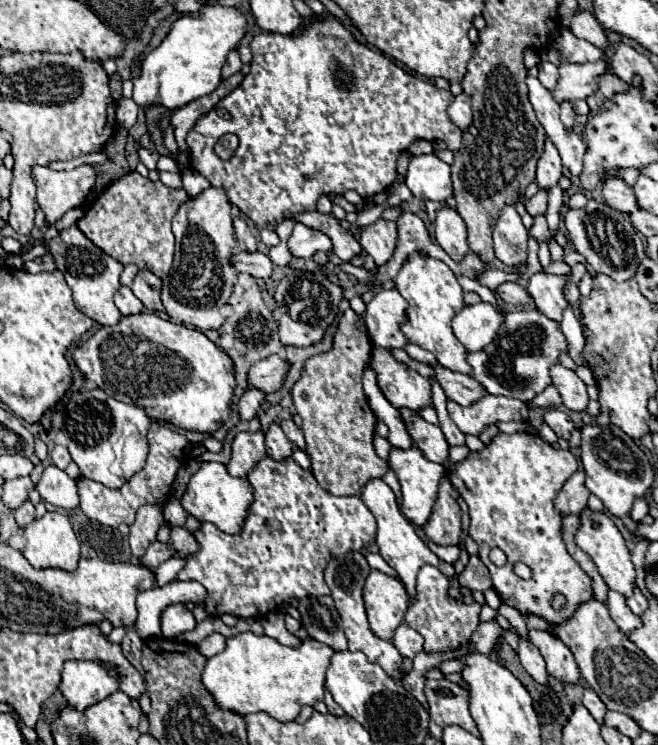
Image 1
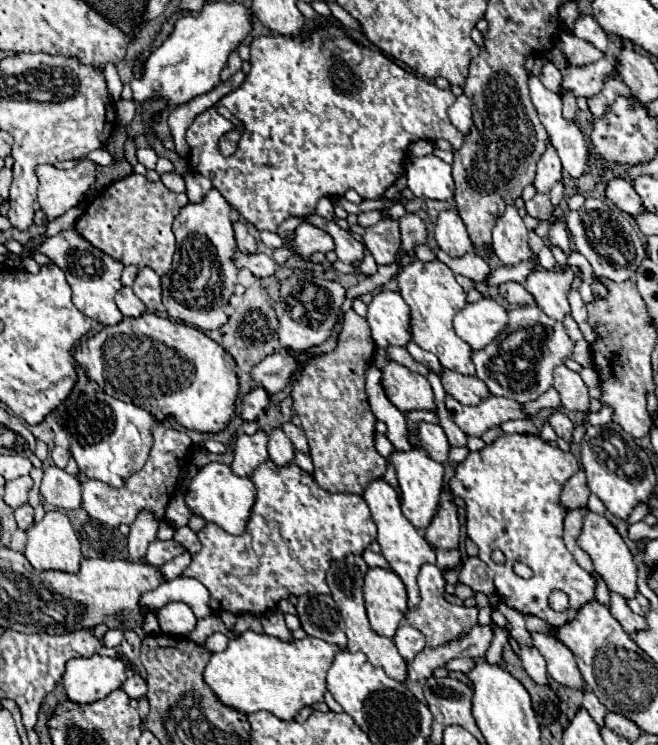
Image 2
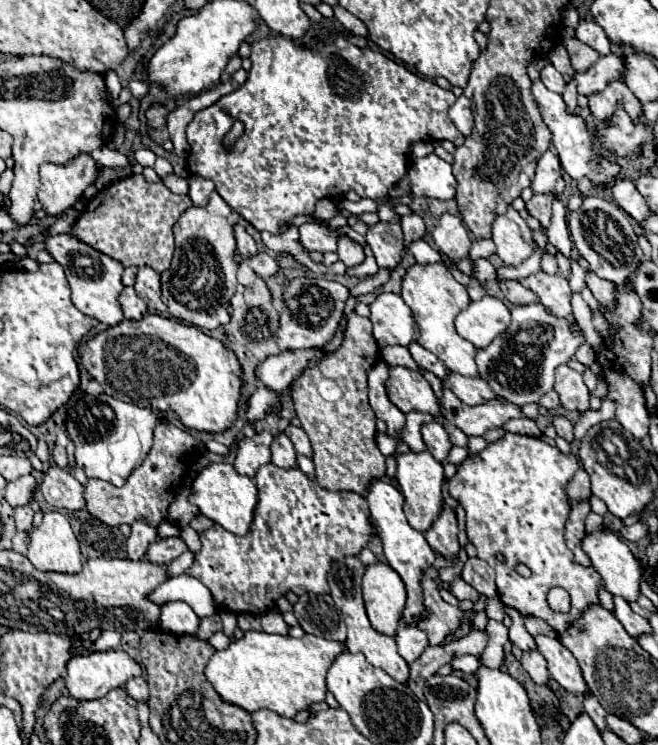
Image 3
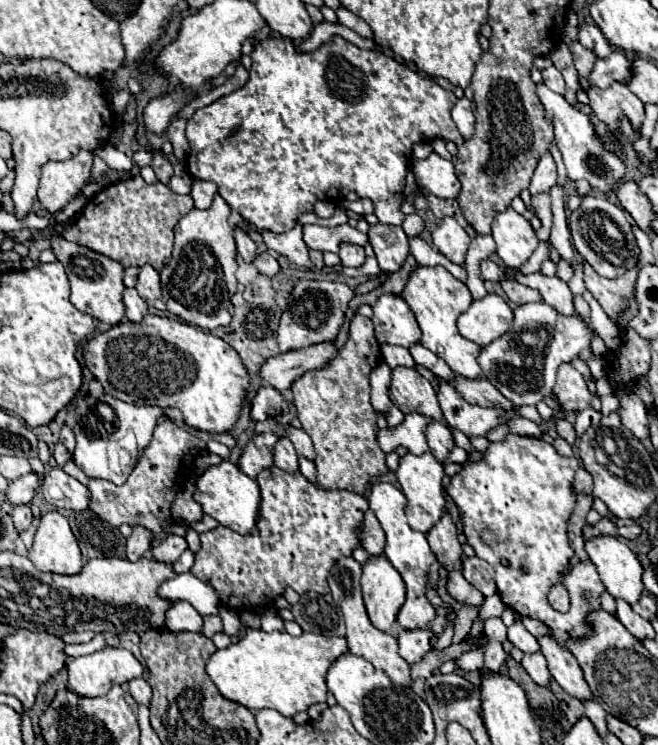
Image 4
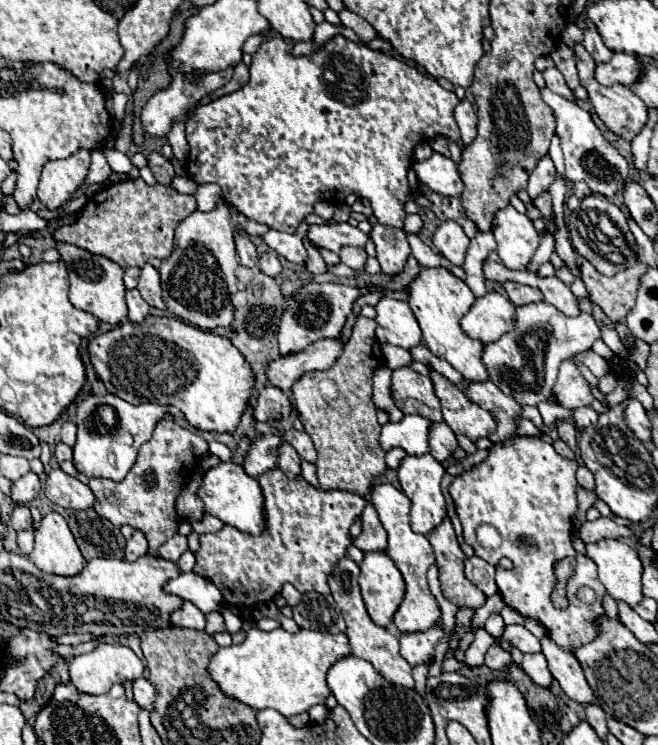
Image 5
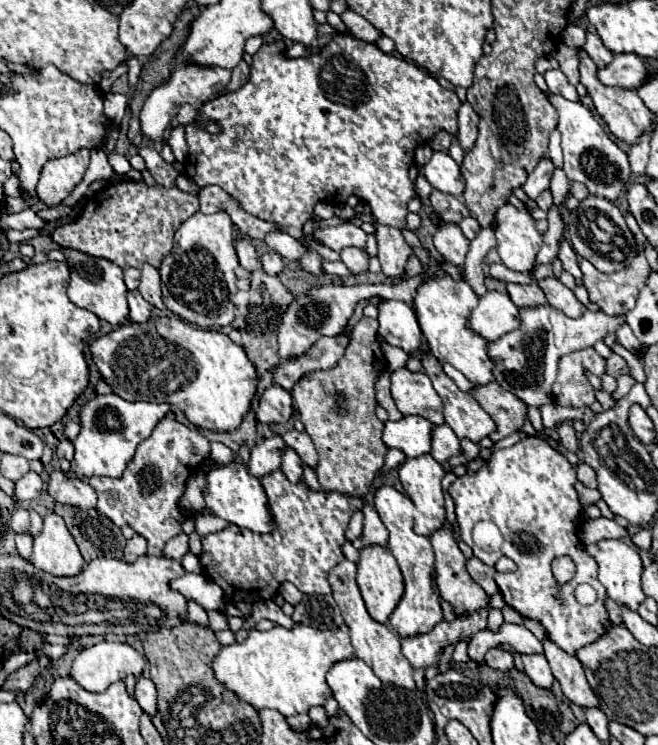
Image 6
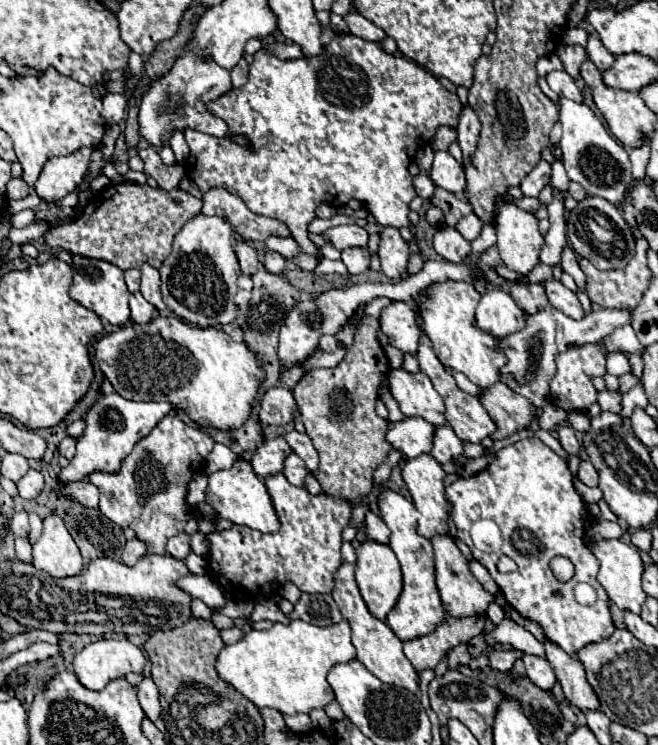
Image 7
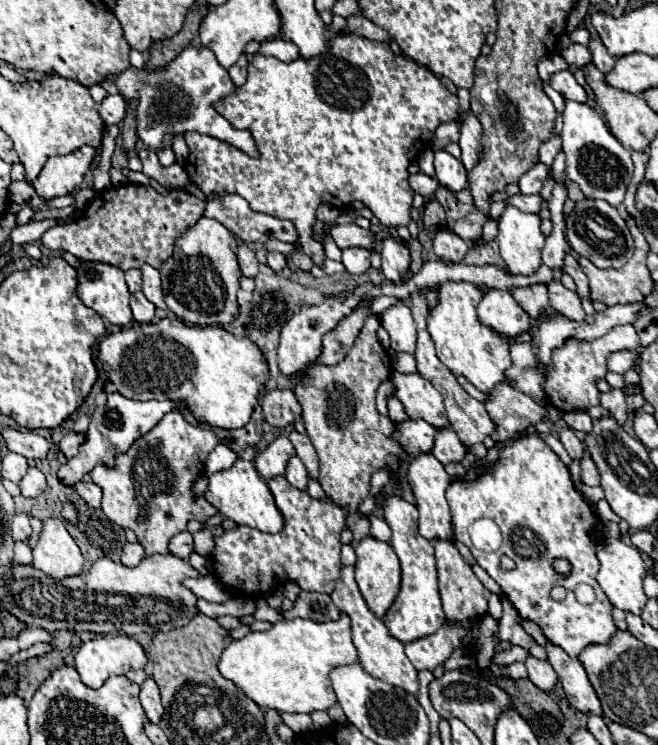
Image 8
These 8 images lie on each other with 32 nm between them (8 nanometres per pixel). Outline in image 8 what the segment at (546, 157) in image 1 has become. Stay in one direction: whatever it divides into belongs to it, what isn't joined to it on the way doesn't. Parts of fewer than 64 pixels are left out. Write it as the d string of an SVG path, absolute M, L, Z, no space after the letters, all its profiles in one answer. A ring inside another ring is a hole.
M536 164L534 168L530 168L526 174L520 176L518 180L518 188L522 194L538 194L542 190L542 184L544 180L550 176L548 172L550 168L544 166L544 164Z

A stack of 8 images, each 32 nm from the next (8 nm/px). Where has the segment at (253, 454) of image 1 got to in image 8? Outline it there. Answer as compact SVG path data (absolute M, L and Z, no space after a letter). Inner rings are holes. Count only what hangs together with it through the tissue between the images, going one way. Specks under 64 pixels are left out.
M278 436L274 442L270 442L264 450L258 452L258 456L254 458L254 464L256 464L256 470L260 472L260 476L264 480L270 480L276 476L284 476L286 464L294 454L296 452L294 452L294 446L288 440L288 436Z

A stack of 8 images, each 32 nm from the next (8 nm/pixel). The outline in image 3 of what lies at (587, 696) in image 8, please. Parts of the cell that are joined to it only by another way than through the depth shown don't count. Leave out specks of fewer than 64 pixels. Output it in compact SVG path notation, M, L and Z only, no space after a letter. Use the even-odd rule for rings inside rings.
M534 636L540 654L546 658L548 662L548 672L550 676L568 692L572 694L588 694L588 684L582 678L582 670L576 662L576 658L572 656L572 652L568 648L562 646L562 642L558 642L558 638L552 636Z

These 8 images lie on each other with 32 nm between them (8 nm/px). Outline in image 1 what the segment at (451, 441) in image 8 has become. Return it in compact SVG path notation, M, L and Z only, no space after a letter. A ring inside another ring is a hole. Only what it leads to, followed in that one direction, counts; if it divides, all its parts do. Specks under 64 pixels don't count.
M400 410L404 422L406 422L406 428L408 428L408 434L412 438L412 442L424 452L424 456L432 462L438 462L438 464L446 464L448 460L448 442L440 430L440 426L436 424L428 424L424 422L420 416L416 416L414 412L410 410Z

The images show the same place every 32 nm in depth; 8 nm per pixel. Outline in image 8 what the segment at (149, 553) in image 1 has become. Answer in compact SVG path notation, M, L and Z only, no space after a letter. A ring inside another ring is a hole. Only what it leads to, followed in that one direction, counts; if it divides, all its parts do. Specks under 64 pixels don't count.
M180 532L170 540L170 552L178 558L188 558L194 552L194 542L192 542L192 534L190 532Z

